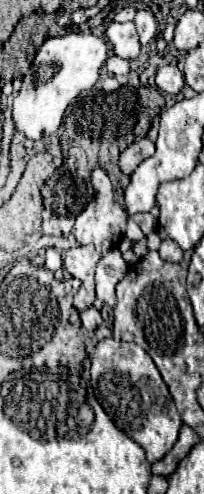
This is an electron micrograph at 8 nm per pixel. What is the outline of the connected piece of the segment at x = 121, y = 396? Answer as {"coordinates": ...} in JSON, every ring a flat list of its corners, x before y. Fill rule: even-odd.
{"coordinates":[[104,338,96,344,92,354,92,388,112,422,144,448,148,462,164,458,164,454,178,440,182,418,174,406,168,386,164,384,152,358,134,342]]}

